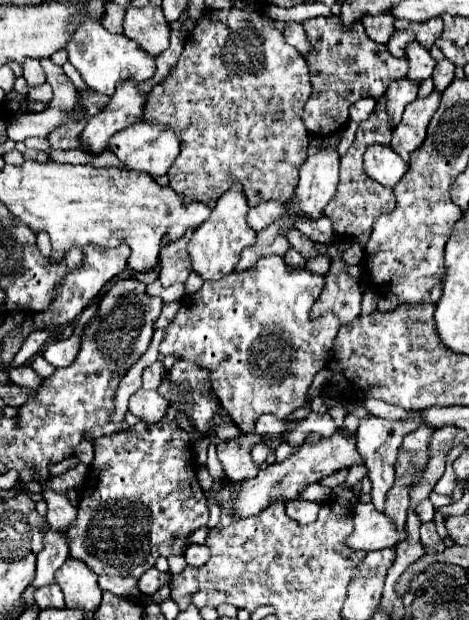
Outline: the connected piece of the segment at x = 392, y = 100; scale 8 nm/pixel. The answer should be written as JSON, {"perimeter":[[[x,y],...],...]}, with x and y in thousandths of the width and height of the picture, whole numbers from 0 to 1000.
{"perimeter":[[[857,124],[849,131],[836,131],[836,137],[823,147],[823,156],[827,156],[832,198],[836,202],[849,202],[861,173],[891,156],[891,134],[878,131],[878,127],[870,127],[870,124]]]}

